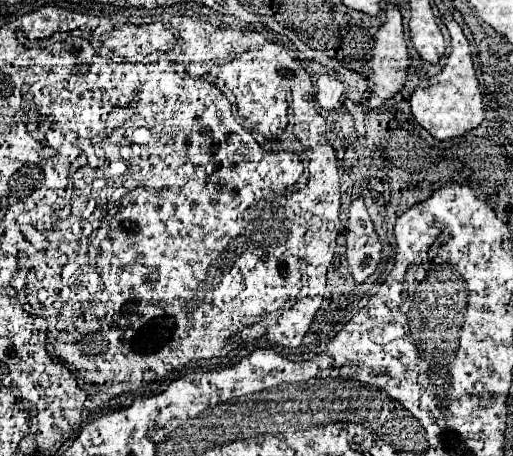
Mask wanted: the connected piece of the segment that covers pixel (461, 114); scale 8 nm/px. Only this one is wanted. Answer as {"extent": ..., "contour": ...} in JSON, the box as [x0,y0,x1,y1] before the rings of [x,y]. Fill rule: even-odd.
{"extent":[410,20,484,140],"contour":[[[450,20],[446,26],[452,38],[452,54],[448,56],[442,72],[430,78],[428,86],[418,86],[410,98],[410,106],[416,122],[422,128],[426,128],[436,140],[450,140],[464,136],[466,132],[478,128],[484,120],[484,102],[478,88],[474,66],[470,66],[468,40],[456,20]]]}

